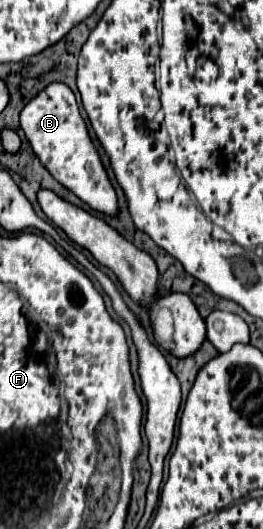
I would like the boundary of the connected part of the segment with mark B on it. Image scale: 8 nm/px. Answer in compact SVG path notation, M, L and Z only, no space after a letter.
M50 84L20 114L20 126L46 170L70 192L74 192L92 210L106 216L118 216L118 196L102 166L100 154L88 136L84 118L80 116L74 92L66 84Z

